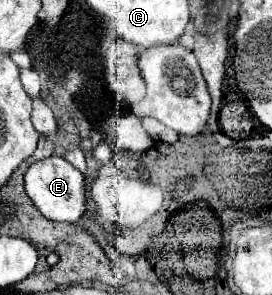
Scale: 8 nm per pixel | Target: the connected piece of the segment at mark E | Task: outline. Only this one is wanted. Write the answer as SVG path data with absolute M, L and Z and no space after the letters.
M50 156L34 162L24 178L24 186L34 206L54 222L78 222L84 214L84 176L62 156Z

